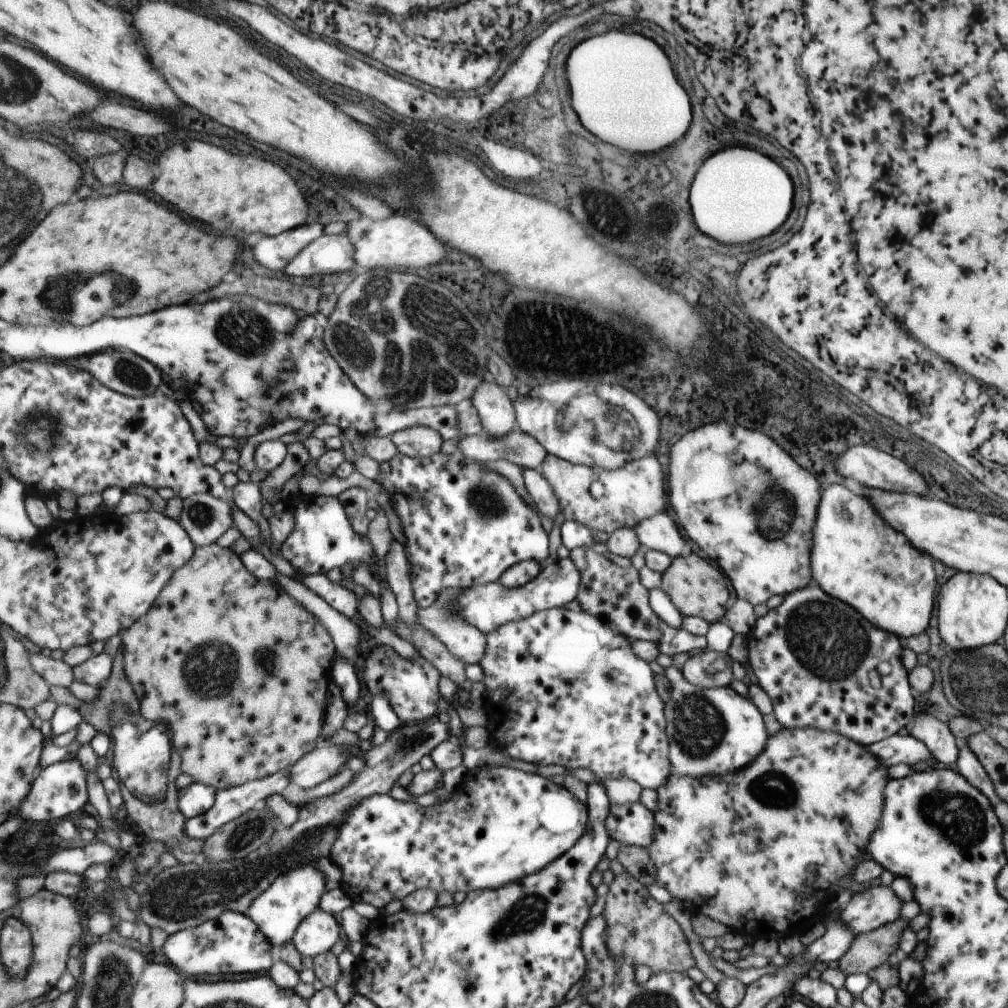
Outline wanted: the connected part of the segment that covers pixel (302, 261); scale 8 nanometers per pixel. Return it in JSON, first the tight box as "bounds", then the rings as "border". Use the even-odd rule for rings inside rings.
{"bounds":[285,233,356,276],"border":[[[346,233],[324,235],[312,242],[298,258],[288,264],[285,272],[290,276],[316,276],[316,274],[336,274],[356,269],[354,248]]]}

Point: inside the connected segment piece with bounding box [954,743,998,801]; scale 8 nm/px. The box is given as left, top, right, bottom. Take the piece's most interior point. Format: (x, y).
(968, 765)

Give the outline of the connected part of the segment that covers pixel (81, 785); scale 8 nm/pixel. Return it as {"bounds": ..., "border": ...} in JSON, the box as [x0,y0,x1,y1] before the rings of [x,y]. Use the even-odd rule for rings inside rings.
{"bounds":[20,757,90,824],"border":[[[79,757],[52,764],[34,782],[34,790],[24,802],[20,815],[25,822],[43,821],[51,824],[60,822],[62,818],[67,819],[70,814],[80,812],[88,802],[90,803],[86,776],[87,770]]]}

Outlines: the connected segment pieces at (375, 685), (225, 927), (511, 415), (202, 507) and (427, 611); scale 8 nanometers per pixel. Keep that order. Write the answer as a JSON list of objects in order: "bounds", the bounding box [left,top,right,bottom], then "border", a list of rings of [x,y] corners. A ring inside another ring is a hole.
[{"bounds":[364,644,440,724],"border":[[[378,644],[364,658],[364,681],[370,698],[376,694],[386,694],[390,708],[402,723],[412,724],[431,720],[439,712],[438,701],[440,672],[422,656],[414,660],[404,660],[396,650],[388,645]]]},{"bounds":[163,911,279,978],"border":[[[226,911],[202,926],[170,935],[163,951],[186,978],[200,978],[208,974],[260,974],[272,970],[279,959],[272,940],[258,923],[238,911]]]},{"bounds":[471,382,517,438],"border":[[[482,382],[471,401],[490,438],[502,438],[517,428],[516,407],[498,383]]]},{"bounds":[181,493,236,547],"border":[[[208,493],[194,494],[185,499],[181,523],[198,547],[216,544],[236,526],[230,502]]]},{"bounds":[416,587,486,665],"border":[[[462,587],[458,588],[444,588],[440,591],[437,597],[434,597],[434,602],[426,608],[418,608],[416,612],[416,618],[418,618],[418,624],[424,625],[424,628],[431,632],[448,650],[452,656],[456,656],[458,660],[461,660],[465,665],[471,665],[479,663],[484,654],[486,654],[486,635],[474,626],[466,624],[460,616],[458,616],[458,610],[454,608],[454,602],[456,602],[456,596],[460,589],[466,589]]]}]

